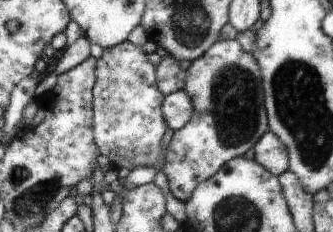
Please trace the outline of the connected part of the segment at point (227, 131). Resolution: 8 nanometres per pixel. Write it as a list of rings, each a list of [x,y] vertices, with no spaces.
[[[237,39],[220,40],[204,56],[191,62],[187,76],[184,91],[193,103],[193,114],[190,123],[173,135],[167,147],[167,164],[161,169],[169,181],[169,189],[175,199],[184,203],[199,182],[211,178],[225,163],[241,158],[258,144],[267,131],[261,70],[257,59],[252,54],[247,54]]]

